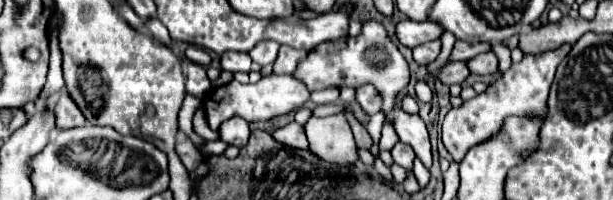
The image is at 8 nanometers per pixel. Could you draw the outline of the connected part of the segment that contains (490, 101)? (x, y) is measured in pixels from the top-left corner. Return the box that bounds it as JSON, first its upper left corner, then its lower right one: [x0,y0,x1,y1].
[443,45,571,161]

